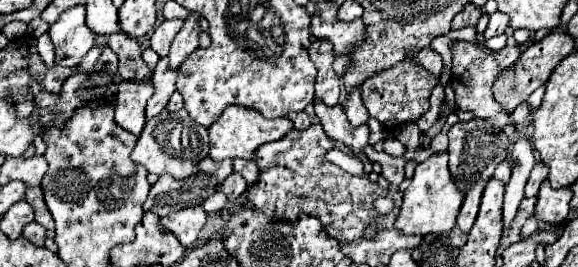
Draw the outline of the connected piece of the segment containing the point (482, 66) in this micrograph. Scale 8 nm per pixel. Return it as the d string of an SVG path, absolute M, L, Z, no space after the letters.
M455 42L451 46L453 52L453 68L451 68L451 86L455 90L455 102L459 110L469 110L479 118L489 120L495 126L507 126L511 124L511 112L503 112L501 104L493 98L493 82L499 76L499 72L505 72L507 68L513 68L521 56L521 48L501 48L491 50L485 44L473 44L473 42Z

